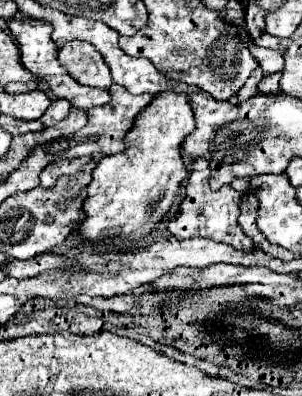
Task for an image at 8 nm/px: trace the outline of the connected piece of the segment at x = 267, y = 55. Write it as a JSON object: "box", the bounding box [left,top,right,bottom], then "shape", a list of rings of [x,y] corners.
{"box":[249,44,283,76],"shape":[[[255,44],[249,46],[251,54],[257,58],[259,66],[263,68],[263,74],[269,76],[273,72],[279,72],[283,68],[283,56],[273,52],[273,50],[263,50],[263,48],[255,48]]]}

